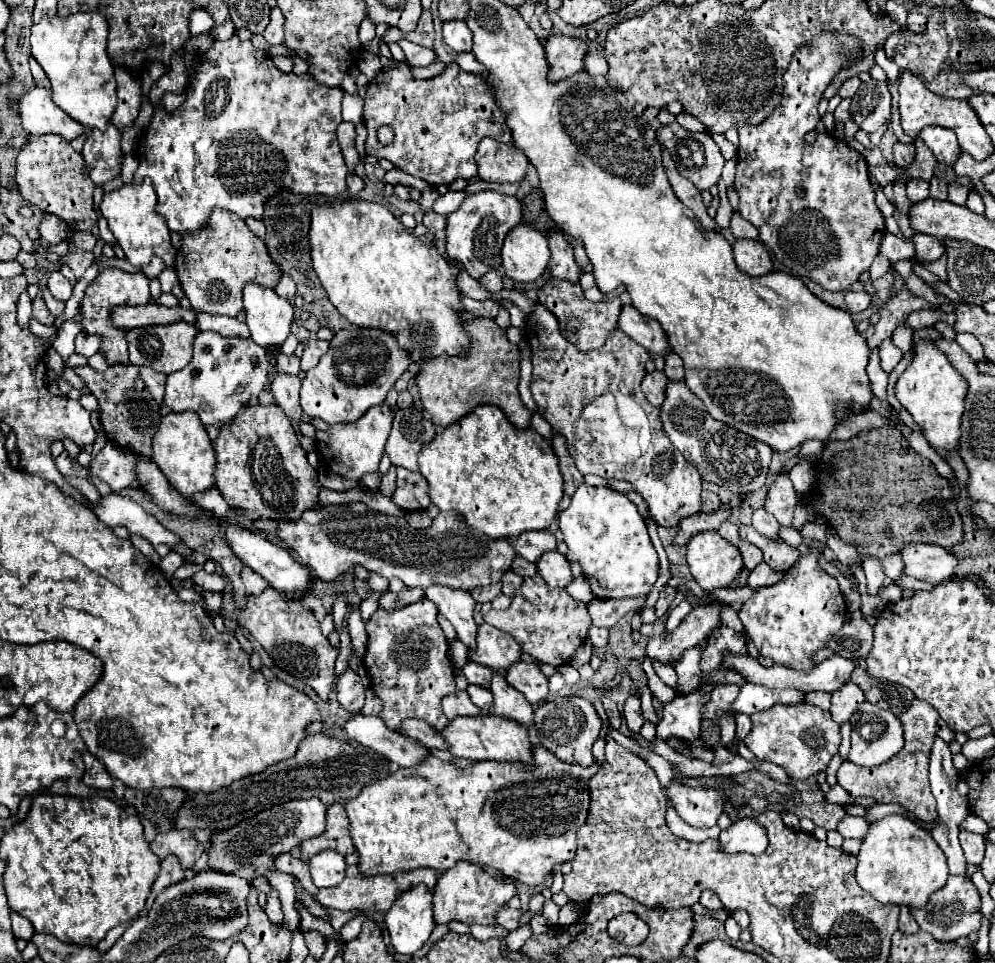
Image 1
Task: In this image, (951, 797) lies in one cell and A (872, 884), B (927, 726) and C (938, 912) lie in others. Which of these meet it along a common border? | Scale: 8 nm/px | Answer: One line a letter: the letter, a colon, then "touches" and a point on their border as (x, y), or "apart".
A: touches (942, 850)
B: touches (929, 782)
C: touches (958, 875)

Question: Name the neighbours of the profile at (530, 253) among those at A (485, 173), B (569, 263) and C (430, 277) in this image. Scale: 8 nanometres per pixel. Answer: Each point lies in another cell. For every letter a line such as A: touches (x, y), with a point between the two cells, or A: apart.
A: apart
B: touches (550, 251)
C: apart

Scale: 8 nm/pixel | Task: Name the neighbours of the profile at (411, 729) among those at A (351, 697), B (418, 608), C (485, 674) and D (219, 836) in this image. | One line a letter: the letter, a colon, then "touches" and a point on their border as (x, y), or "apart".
A: apart
B: touches (422, 720)
C: apart
D: apart

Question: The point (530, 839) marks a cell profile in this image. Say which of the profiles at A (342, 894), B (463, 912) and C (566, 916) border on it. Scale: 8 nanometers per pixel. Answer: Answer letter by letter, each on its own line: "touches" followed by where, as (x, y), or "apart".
A: touches (394, 873)
B: touches (460, 861)
C: apart

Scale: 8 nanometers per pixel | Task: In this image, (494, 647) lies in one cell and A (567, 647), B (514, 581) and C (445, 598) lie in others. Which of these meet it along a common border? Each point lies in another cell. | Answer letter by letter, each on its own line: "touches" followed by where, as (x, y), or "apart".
A: touches (507, 633)
B: apart
C: touches (475, 640)

